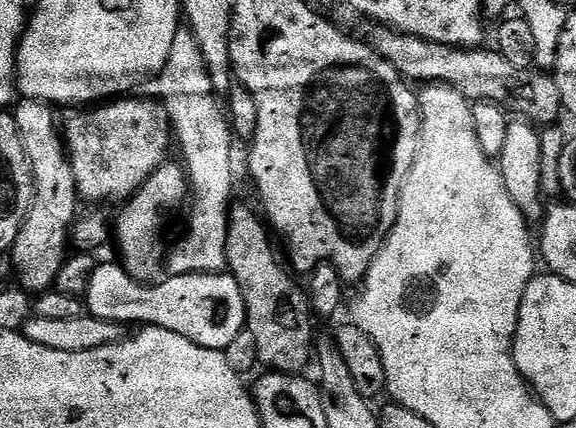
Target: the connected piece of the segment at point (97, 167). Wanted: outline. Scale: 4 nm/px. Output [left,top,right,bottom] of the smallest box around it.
[64,95,172,201]

